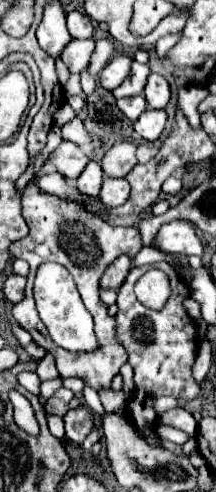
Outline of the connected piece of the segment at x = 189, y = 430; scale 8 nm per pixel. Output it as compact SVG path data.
M173 407L173 409L165 411L165 413L159 413L157 415L157 423L159 425L169 425L169 427L175 427L175 429L181 429L181 431L185 431L191 437L197 431L197 421L183 407Z

